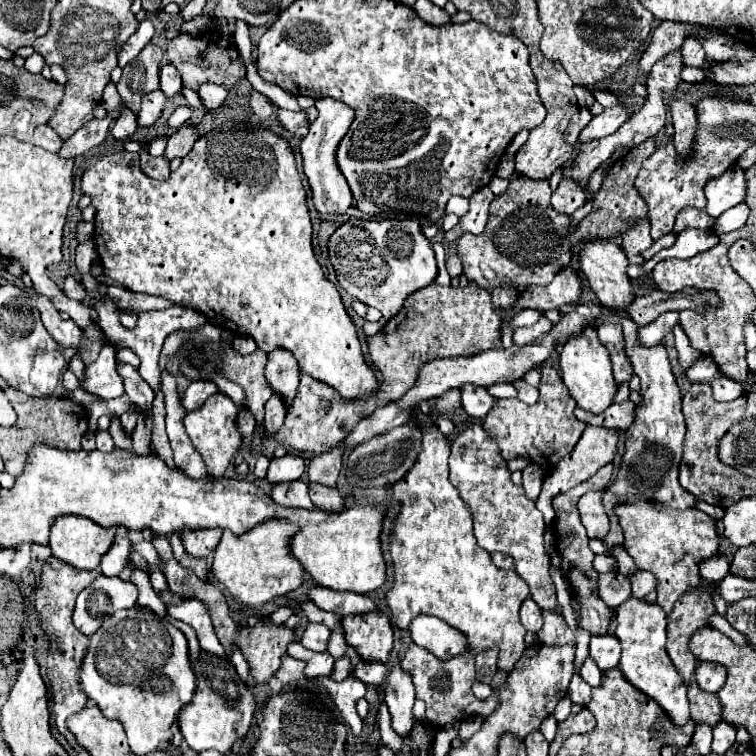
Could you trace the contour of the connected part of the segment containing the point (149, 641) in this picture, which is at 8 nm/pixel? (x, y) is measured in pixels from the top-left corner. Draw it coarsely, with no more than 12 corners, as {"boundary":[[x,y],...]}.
{"boundary":[[135,605],[89,637],[81,689],[135,755],[197,689],[185,633]]}

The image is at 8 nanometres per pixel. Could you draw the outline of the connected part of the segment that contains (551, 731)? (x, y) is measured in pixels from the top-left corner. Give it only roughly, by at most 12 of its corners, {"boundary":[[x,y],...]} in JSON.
{"boundary":[[551,715],[539,729],[551,743],[557,733],[557,719]]}

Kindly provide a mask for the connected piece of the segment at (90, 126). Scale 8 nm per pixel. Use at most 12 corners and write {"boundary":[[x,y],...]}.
{"boundary":[[107,119],[89,121],[63,145],[61,157],[77,157],[107,137]]}

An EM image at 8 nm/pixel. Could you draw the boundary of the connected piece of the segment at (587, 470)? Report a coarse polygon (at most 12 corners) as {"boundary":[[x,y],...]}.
{"boundary":[[587,427],[545,477],[537,509],[551,529],[551,499],[617,455],[621,431]]}

